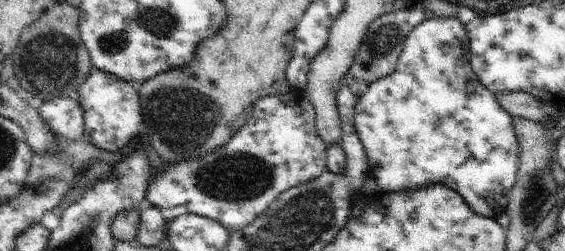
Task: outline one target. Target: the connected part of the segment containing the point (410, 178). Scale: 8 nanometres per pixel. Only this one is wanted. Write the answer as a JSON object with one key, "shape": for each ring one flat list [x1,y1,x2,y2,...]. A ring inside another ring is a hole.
{"shape":[[433,17,432,19,424,19,421,24,418,24,411,30,407,40,404,42,403,50,401,51,399,60,397,61,395,70,373,82,368,86,368,90,361,97,358,98,355,105,355,128,357,134,363,142,365,152,370,166,370,174,377,180,377,192,385,192,385,194,393,194,393,192,403,192,403,190,417,190,417,188,425,188,425,186,433,186,433,184,441,184,441,186,449,186,455,192,461,194,461,198,467,202,467,206,475,212,487,218,499,218,501,214,505,213,511,200,511,189,517,180,517,171,519,168,519,140,515,134,515,128,511,123,512,116,502,106,499,106,497,98,493,96,490,90,487,90,479,77,473,72,469,57,469,37,467,36,466,26,457,18,440,18]]}

